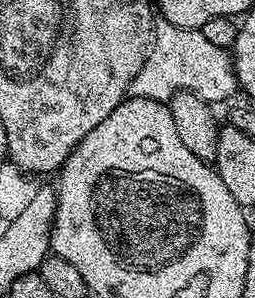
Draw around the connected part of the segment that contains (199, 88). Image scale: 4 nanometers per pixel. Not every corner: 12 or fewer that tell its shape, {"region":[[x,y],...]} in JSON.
{"region":[[159,17],[130,94],[212,105],[239,91],[232,56]]}

